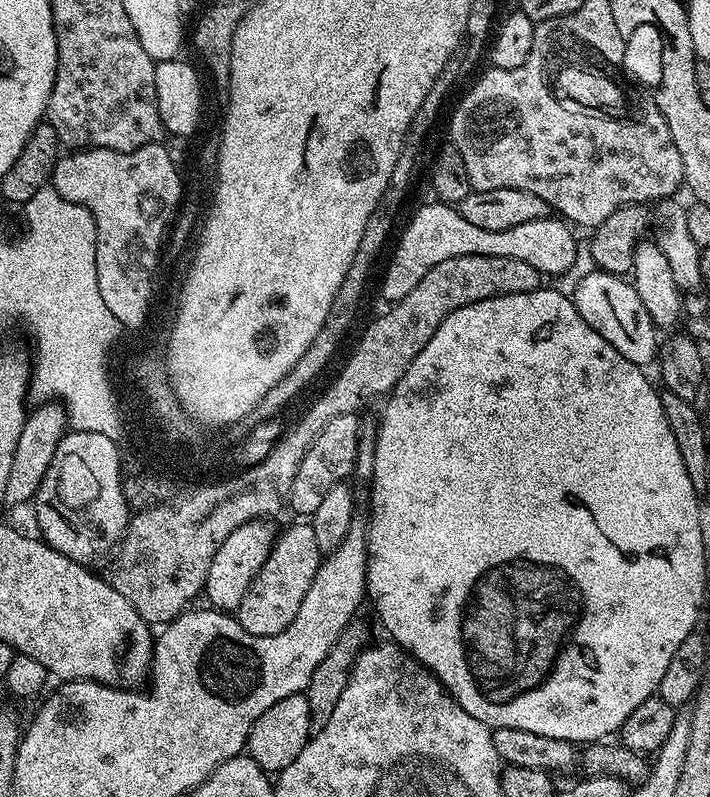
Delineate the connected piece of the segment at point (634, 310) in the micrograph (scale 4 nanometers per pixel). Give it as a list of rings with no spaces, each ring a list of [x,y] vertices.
[[[599,270],[586,274],[586,278],[572,289],[570,299],[578,314],[582,314],[588,325],[598,330],[598,334],[602,334],[602,338],[622,354],[622,358],[641,366],[648,366],[651,360],[653,363],[657,359],[657,326],[650,314],[646,314],[646,306],[642,306],[642,298],[638,298],[635,286],[624,276]]]

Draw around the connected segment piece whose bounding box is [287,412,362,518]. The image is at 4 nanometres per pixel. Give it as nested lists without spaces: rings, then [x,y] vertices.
[[[347,412],[338,418],[330,418],[326,426],[314,438],[310,450],[302,458],[298,466],[298,474],[294,474],[294,486],[290,486],[290,494],[287,503],[292,504],[292,508],[297,512],[297,517],[310,518],[314,510],[322,503],[322,498],[326,498],[326,493],[330,491],[330,486],[345,483],[356,470],[356,455],[358,454],[358,442],[360,441],[360,429],[362,421],[359,420],[356,412]]]

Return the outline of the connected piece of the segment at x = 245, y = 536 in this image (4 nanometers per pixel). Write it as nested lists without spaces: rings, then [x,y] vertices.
[[[268,518],[246,522],[238,526],[238,530],[234,530],[234,534],[230,534],[230,538],[222,542],[222,546],[218,546],[218,554],[214,554],[210,570],[204,579],[203,591],[203,595],[208,596],[209,602],[212,603],[209,605],[213,609],[229,614],[235,613],[246,590],[252,585],[258,570],[262,570],[273,544],[276,543],[278,528],[275,528],[272,522]]]

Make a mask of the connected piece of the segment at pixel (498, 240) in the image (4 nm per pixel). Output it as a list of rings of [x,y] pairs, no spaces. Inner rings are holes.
[[[431,202],[420,208],[412,216],[412,221],[404,228],[396,249],[392,252],[392,261],[384,272],[384,281],[380,284],[380,292],[395,302],[406,298],[422,278],[438,262],[446,262],[459,256],[501,256],[502,258],[518,258],[518,262],[530,262],[534,270],[545,277],[559,277],[568,271],[576,260],[576,245],[573,225],[551,215],[534,222],[522,222],[522,226],[514,226],[514,230],[478,230],[455,207]]]

